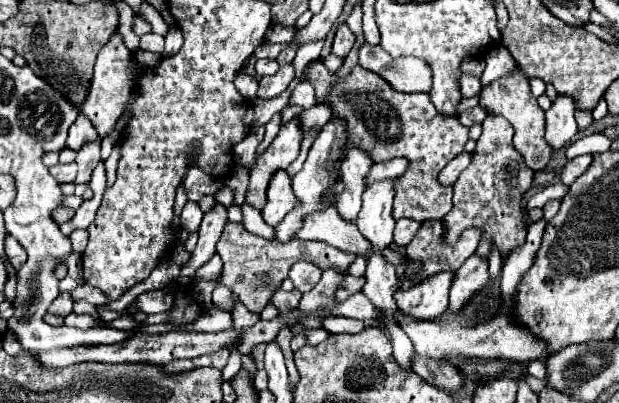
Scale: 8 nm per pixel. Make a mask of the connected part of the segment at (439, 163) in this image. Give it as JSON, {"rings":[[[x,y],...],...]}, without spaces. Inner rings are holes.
{"rings":[[[315,64],[315,66],[309,70],[309,82],[315,86],[315,92],[317,92],[315,98],[317,98],[317,102],[329,102],[329,106],[331,106],[331,116],[345,120],[345,124],[347,124],[347,144],[345,144],[345,150],[347,150],[349,146],[365,146],[365,150],[369,150],[369,156],[373,158],[373,162],[385,162],[385,160],[391,160],[391,158],[407,158],[407,160],[409,160],[409,166],[407,166],[405,174],[401,174],[401,178],[395,180],[395,202],[393,202],[393,218],[395,218],[395,220],[411,218],[411,220],[417,220],[417,222],[425,222],[425,220],[431,220],[431,218],[443,218],[443,216],[451,210],[451,206],[453,206],[453,188],[451,188],[451,186],[441,186],[439,180],[437,180],[437,176],[439,176],[439,172],[447,166],[447,162],[449,162],[453,156],[457,156],[457,154],[463,152],[463,146],[465,146],[465,142],[467,142],[467,132],[469,132],[469,130],[467,130],[465,126],[461,126],[459,120],[455,120],[455,118],[441,118],[441,114],[437,114],[433,102],[429,102],[429,96],[427,96],[427,94],[401,94],[401,92],[395,92],[395,90],[391,90],[391,86],[389,86],[381,76],[369,72],[369,70],[361,68],[361,66],[355,66],[355,68],[349,72],[349,76],[341,80],[341,78],[337,78],[335,72],[327,70],[325,64]]]}

